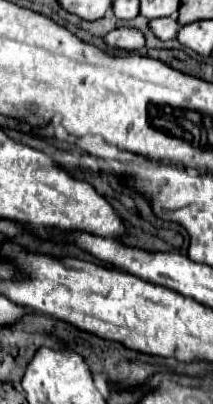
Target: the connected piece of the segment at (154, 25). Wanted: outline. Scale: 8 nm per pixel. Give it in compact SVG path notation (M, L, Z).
M164 17L164 19L152 19L150 21L150 29L154 31L156 37L160 37L162 41L170 41L170 39L176 39L178 31L180 31L182 25L178 25L176 19L172 17Z

